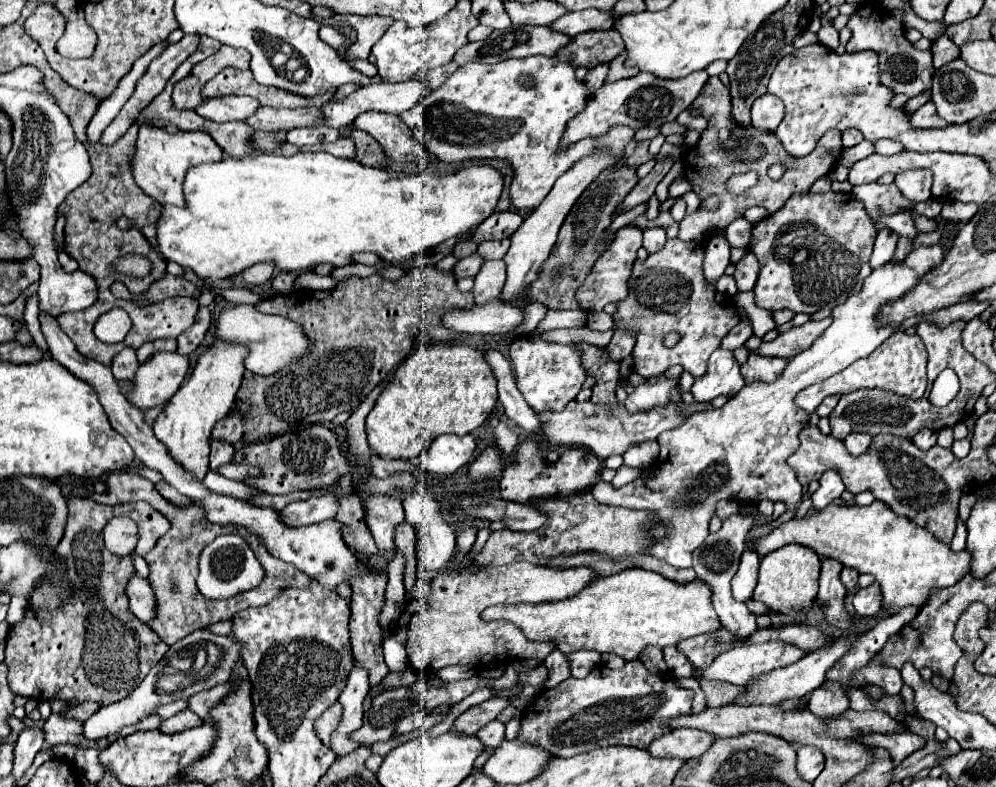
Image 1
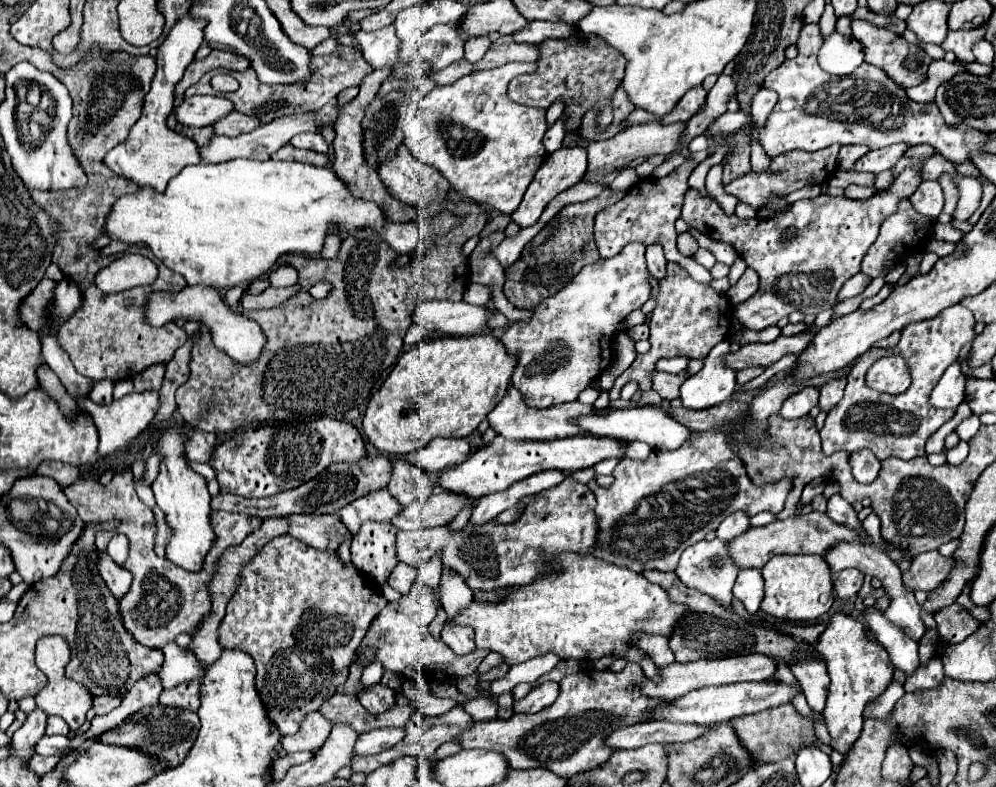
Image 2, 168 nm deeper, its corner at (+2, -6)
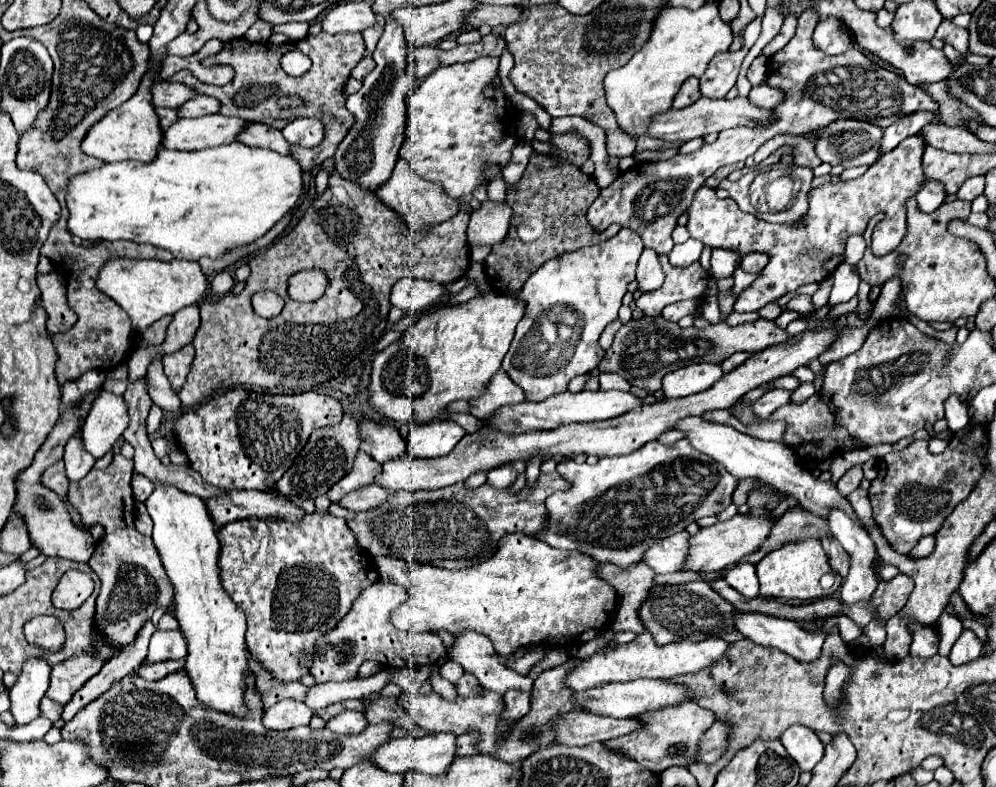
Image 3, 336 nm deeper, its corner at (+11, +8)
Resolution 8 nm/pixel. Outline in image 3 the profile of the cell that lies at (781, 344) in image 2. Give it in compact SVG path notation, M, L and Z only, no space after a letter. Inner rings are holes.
M639 318L637 322L631 320L629 324L621 326L615 334L611 348L605 352L605 358L599 362L601 372L617 372L633 386L645 388L649 392L657 392L661 388L661 380L667 372L675 368L699 364L699 362L717 362L721 364L735 352L761 352L761 348L769 348L787 340L787 332L779 328L773 320L759 318L751 324L741 326L727 326L723 320L719 324L711 324L705 330L685 328L681 330L675 322L665 318Z

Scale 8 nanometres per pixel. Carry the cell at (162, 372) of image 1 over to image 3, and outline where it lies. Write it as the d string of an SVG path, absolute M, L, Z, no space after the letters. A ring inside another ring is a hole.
M99 390L83 426L85 450L95 458L109 452L129 426L127 402L109 390Z

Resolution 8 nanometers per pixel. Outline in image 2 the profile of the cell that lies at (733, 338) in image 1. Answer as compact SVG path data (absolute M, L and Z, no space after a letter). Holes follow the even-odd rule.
M910 166L894 178L890 188L874 192L868 200L822 194L818 198L794 202L794 206L782 214L782 218L774 218L774 222L766 218L744 220L734 214L728 216L714 198L688 190L682 218L700 234L732 244L738 256L758 272L758 292L750 300L738 304L734 316L744 328L764 330L796 310L804 314L820 314L822 310L834 308L838 290L846 280L860 272L862 258L878 238L886 216L894 214L900 200L910 198L920 182L920 166Z

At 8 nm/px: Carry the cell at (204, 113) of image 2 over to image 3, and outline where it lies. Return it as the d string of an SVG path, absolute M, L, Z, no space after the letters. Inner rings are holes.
M161 80L161 84L153 86L153 106L155 108L163 108L163 106L179 108L181 104L189 102L191 96L197 96L197 92L187 84L169 84Z

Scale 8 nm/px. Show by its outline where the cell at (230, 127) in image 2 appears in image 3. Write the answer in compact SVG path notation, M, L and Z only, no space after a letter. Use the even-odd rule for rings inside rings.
M195 96L193 100L189 100L189 104L183 104L179 108L179 116L197 118L197 116L205 116L205 114L217 114L219 110L221 110L219 100L213 100L209 96Z

